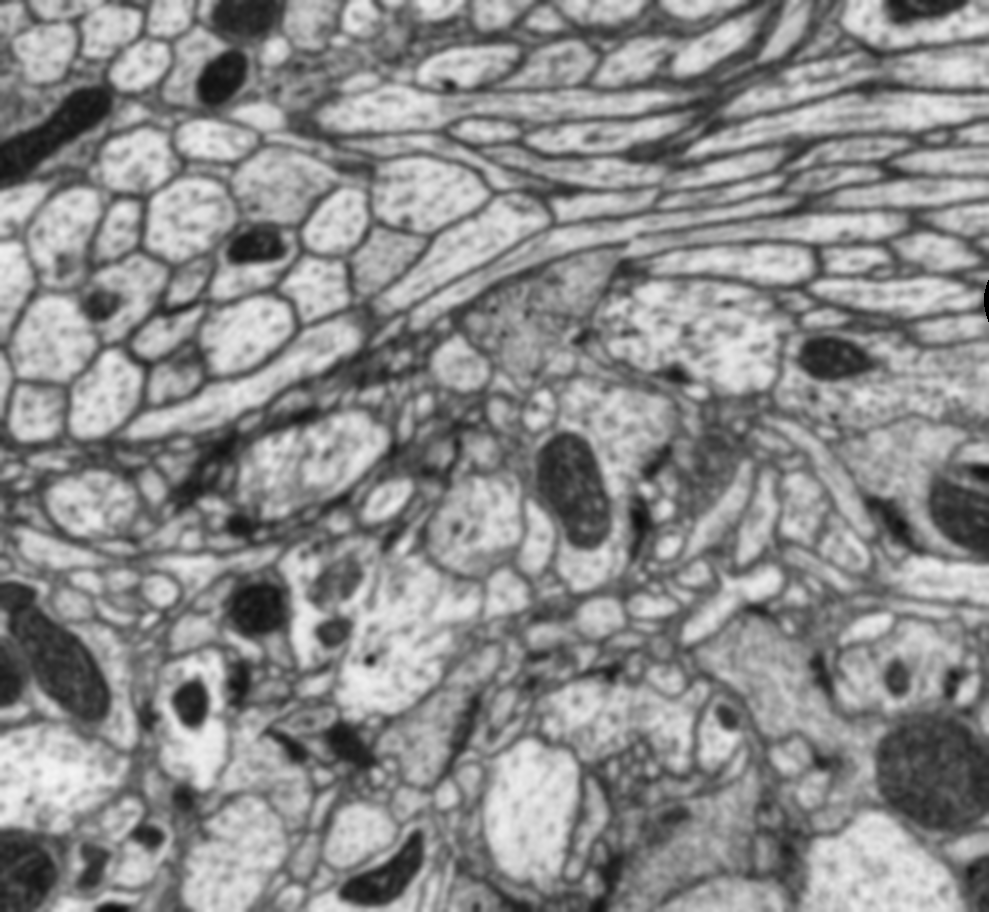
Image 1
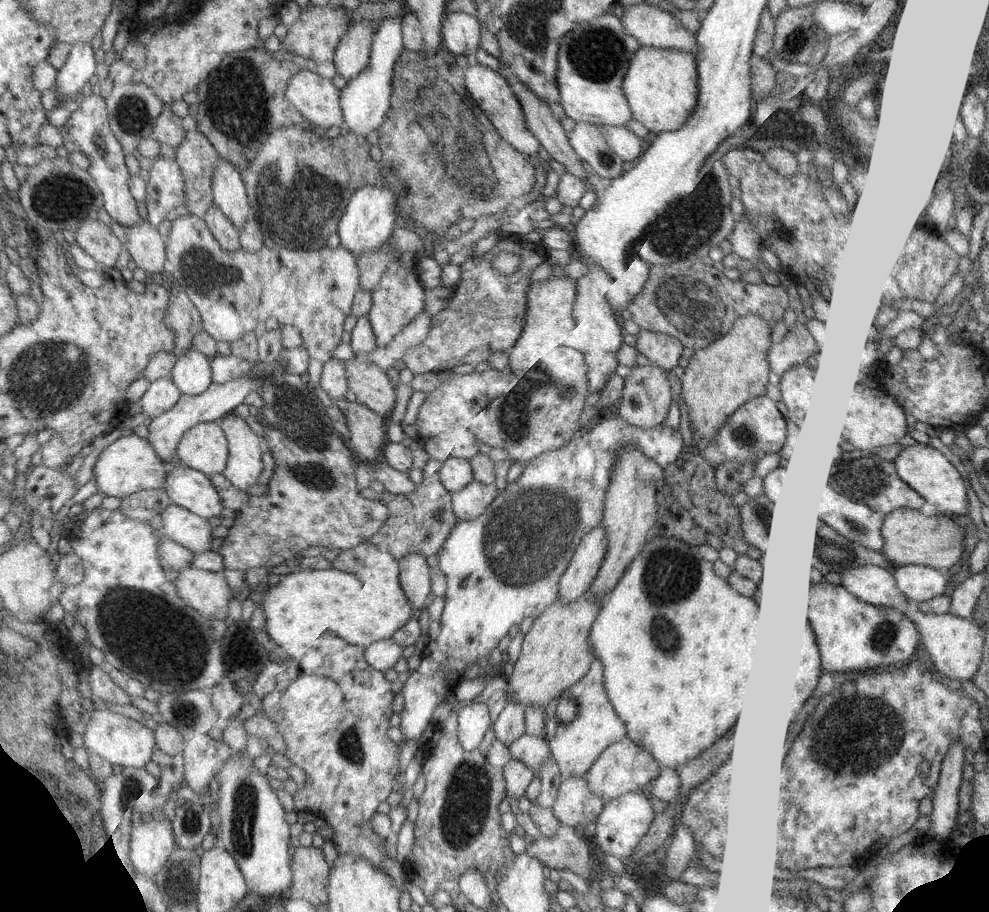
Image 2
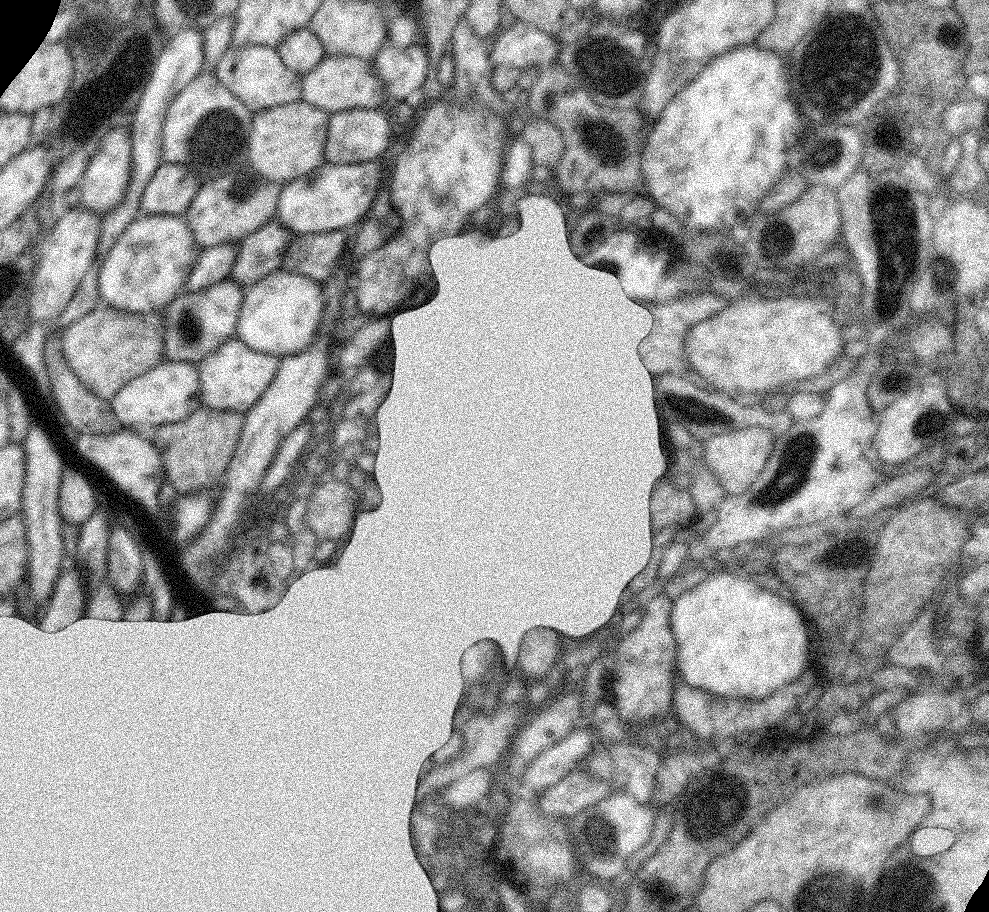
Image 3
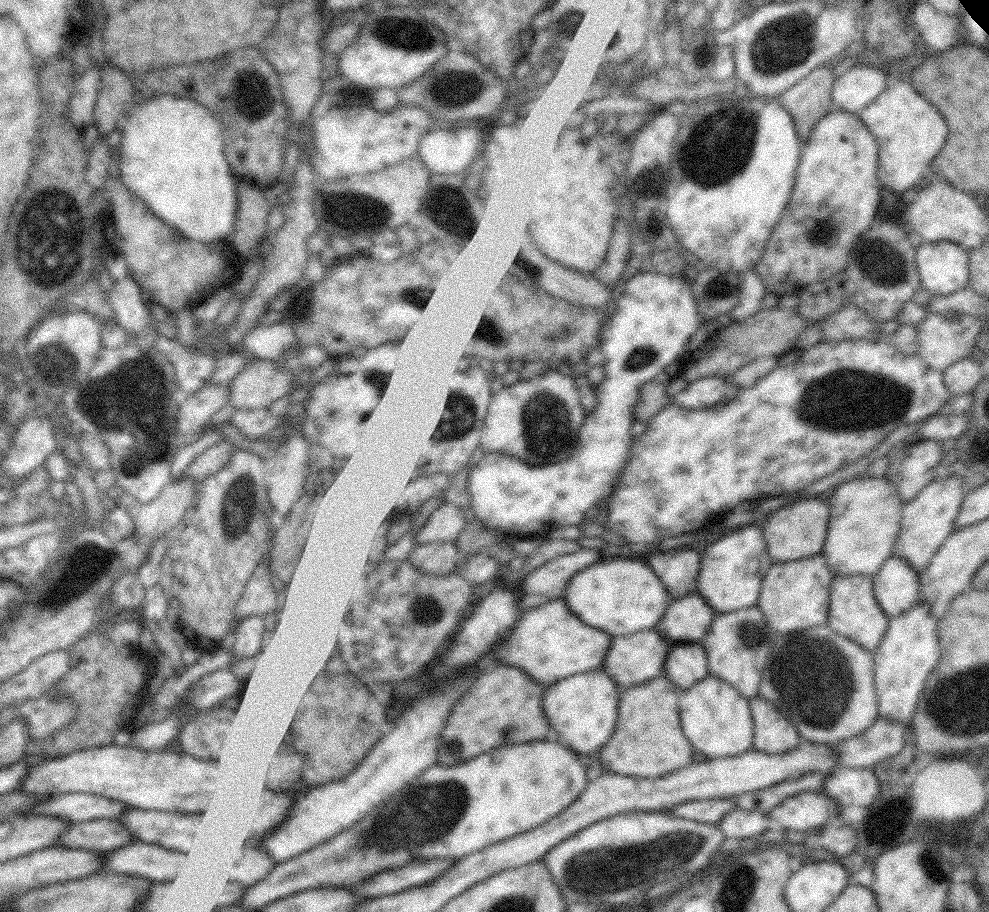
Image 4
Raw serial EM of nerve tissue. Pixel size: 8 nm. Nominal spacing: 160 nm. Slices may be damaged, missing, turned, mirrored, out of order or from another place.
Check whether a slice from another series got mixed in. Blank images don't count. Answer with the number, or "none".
2

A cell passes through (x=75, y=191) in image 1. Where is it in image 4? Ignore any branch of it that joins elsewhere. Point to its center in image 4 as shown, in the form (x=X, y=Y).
(x=820, y=685)

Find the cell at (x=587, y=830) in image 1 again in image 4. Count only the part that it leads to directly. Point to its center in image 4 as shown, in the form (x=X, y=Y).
(x=173, y=272)

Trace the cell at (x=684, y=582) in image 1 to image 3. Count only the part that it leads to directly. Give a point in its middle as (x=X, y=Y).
(x=472, y=790)

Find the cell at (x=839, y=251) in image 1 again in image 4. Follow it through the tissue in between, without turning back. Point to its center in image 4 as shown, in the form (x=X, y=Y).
(x=242, y=863)

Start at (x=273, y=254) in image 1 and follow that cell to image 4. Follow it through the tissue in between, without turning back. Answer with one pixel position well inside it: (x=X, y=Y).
(x=631, y=660)

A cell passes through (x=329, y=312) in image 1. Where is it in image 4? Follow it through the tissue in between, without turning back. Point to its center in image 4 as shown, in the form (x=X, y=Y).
(x=550, y=644)

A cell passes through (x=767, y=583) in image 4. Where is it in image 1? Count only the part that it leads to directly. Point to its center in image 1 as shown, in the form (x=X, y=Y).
(x=53, y=341)

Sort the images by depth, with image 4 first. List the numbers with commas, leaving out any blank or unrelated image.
4, 3, 1

